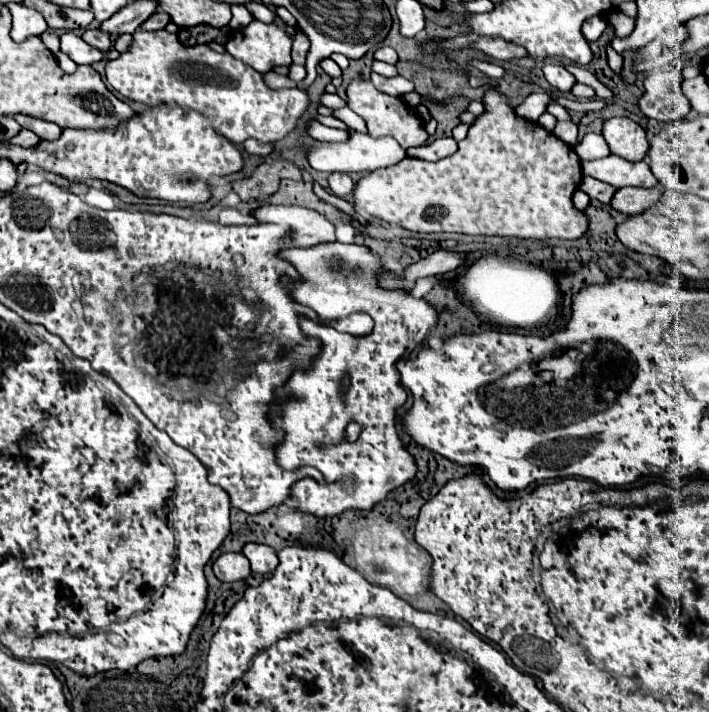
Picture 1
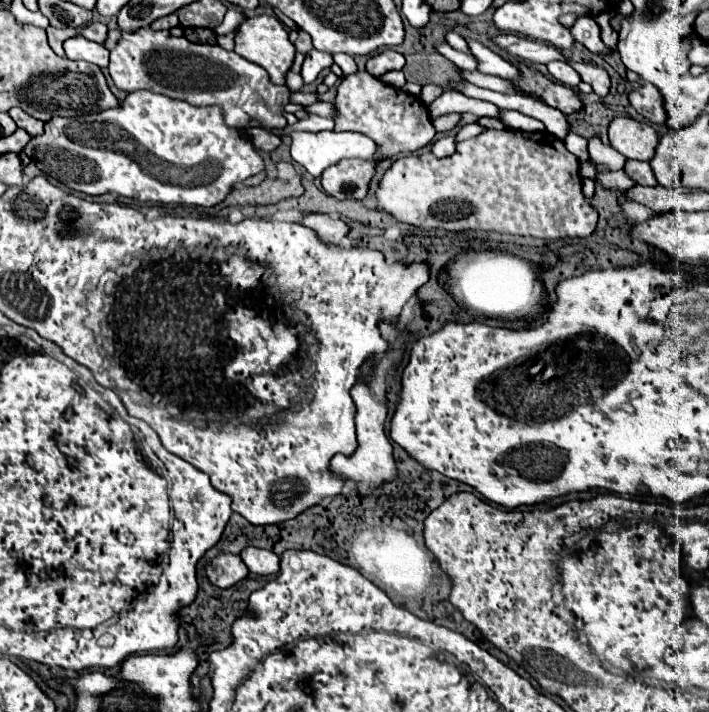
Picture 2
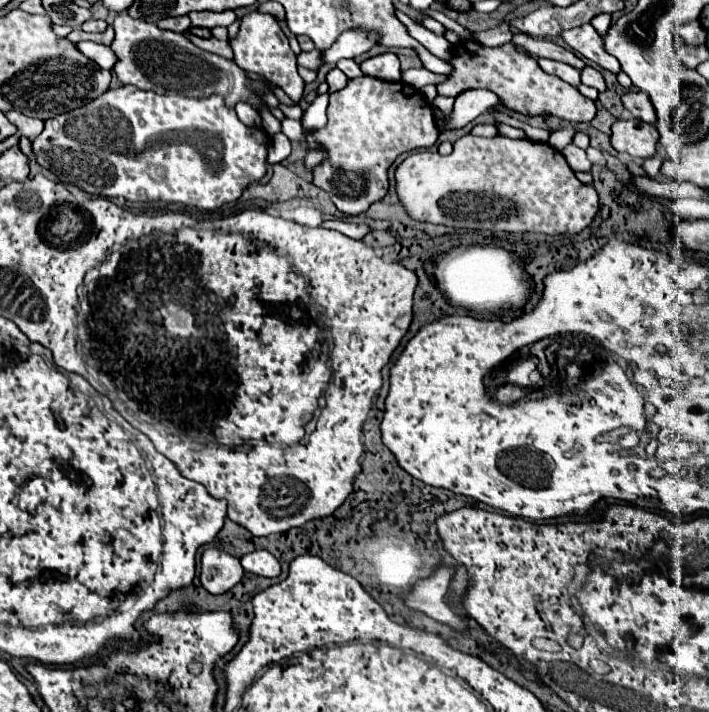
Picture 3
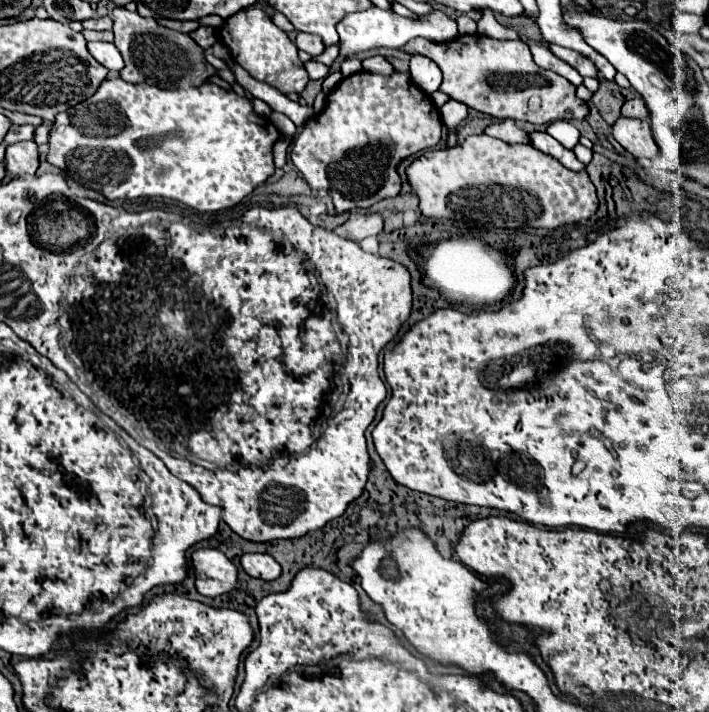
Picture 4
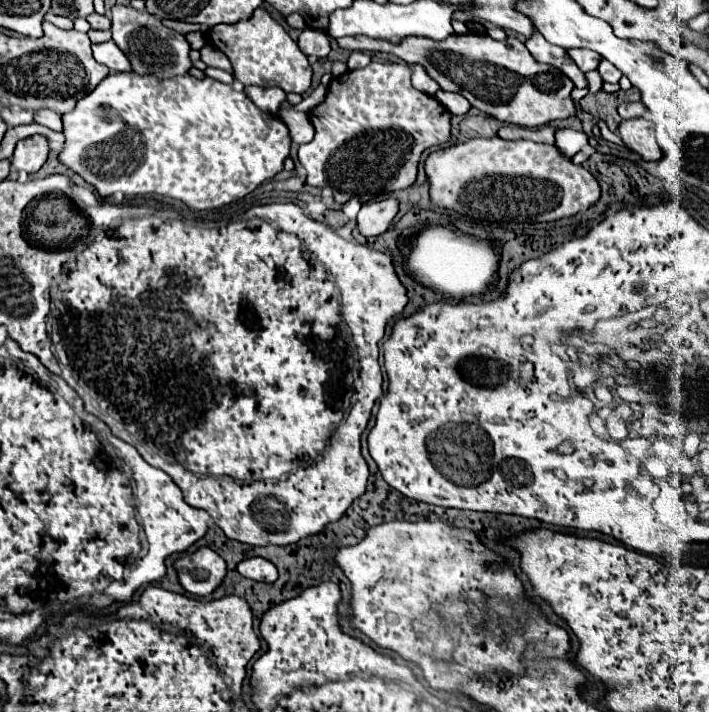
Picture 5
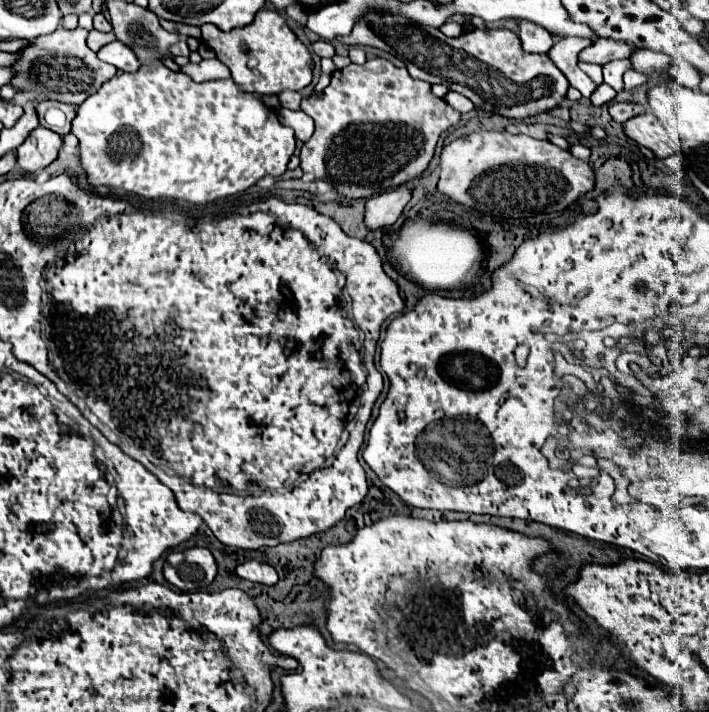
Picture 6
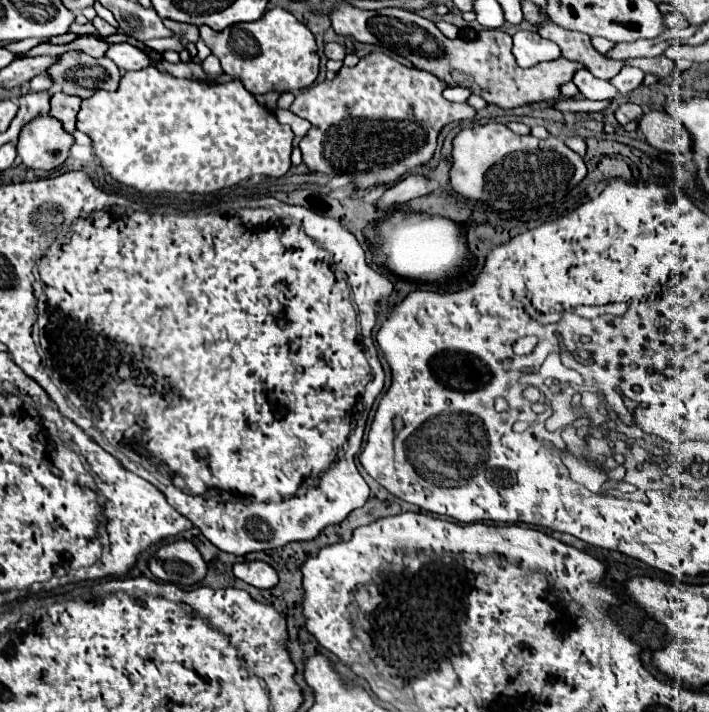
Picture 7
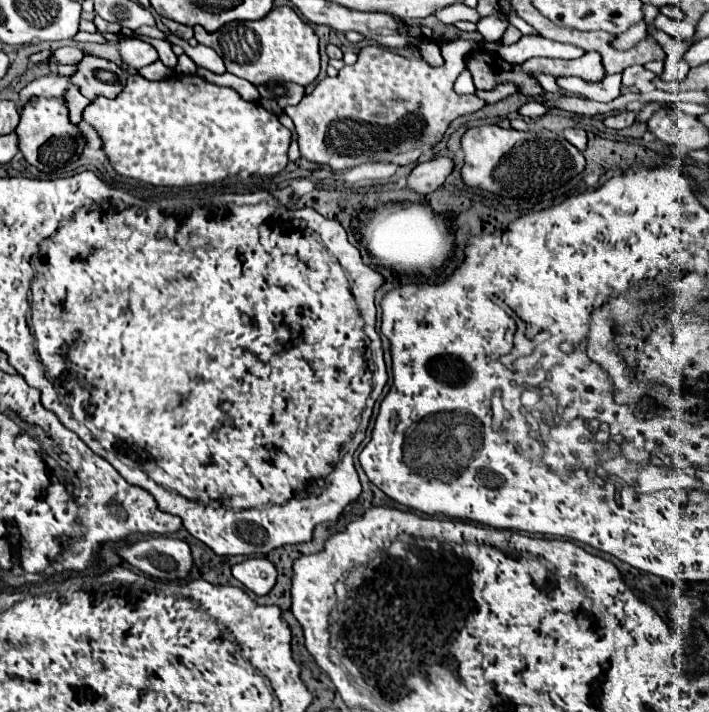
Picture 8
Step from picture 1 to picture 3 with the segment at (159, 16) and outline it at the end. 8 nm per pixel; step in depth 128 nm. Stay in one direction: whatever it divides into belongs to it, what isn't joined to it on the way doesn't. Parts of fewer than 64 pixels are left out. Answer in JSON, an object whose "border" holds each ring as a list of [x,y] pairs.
{"border":[[[180,16],[180,18],[164,18],[164,20],[158,22],[158,26],[160,26],[160,28],[166,28],[166,30],[174,30],[174,32],[184,34],[184,32],[190,30],[192,22],[190,22],[188,16]]]}

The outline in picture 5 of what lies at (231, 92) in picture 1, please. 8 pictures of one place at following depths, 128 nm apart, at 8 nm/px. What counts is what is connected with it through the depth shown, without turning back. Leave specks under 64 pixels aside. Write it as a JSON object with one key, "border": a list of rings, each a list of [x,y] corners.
{"border":[[[116,4],[110,10],[110,20],[112,20],[114,42],[128,56],[134,72],[152,74],[160,78],[172,78],[172,76],[188,74],[188,70],[192,68],[192,62],[188,58],[190,44],[186,42],[186,38],[166,28],[164,24],[160,24],[160,20],[156,20],[152,14],[138,12],[126,4]]]}

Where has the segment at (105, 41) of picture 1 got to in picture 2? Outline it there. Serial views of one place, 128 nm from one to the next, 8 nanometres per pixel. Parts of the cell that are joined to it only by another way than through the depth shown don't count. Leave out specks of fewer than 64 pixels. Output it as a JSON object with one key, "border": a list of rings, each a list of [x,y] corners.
{"border":[[[90,22],[88,26],[84,26],[84,28],[80,30],[80,34],[82,34],[84,38],[88,38],[88,40],[94,40],[94,42],[104,44],[106,34],[108,34],[108,28],[106,28],[106,24],[102,24],[102,22]]]}

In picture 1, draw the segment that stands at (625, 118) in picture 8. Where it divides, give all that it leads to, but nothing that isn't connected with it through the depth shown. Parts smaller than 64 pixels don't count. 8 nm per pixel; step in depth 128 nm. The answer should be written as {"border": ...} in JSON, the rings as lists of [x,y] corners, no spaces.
{"border":[[[680,72],[674,74],[672,80],[666,76],[652,76],[644,80],[644,94],[638,100],[638,106],[646,118],[670,124],[690,112],[690,102],[680,88],[680,80]]]}

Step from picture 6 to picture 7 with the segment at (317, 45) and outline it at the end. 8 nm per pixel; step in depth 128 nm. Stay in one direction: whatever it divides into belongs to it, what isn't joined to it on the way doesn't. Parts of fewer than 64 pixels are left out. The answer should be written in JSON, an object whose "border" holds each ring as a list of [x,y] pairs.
{"border":[[[332,42],[332,44],[326,44],[326,46],[324,46],[324,54],[326,54],[326,58],[330,58],[330,60],[344,60],[346,48]]]}

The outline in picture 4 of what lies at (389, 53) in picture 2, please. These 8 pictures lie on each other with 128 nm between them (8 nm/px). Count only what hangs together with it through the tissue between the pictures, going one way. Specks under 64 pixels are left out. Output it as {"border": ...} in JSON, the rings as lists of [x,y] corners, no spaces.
{"border":[[[382,56],[366,58],[366,60],[362,62],[362,66],[364,66],[364,70],[366,70],[366,72],[374,72],[374,74],[384,74],[384,76],[388,76],[388,74],[392,74],[392,72],[394,72],[394,68],[390,66],[390,62],[388,62],[388,60],[384,60]]]}

